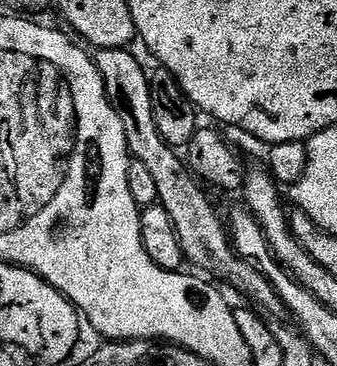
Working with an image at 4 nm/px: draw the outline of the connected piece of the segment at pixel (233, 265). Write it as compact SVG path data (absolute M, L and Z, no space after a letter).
M129 48L94 49L94 66L100 73L100 79L104 81L112 111L116 111L116 115L120 115L120 123L124 123L124 139L128 139L131 158L144 163L152 179L156 179L159 202L164 211L172 215L172 223L176 227L176 235L180 235L180 247L186 261L194 264L195 270L211 278L219 277L214 278L219 282L227 281L240 296L251 301L247 302L255 310L261 311L267 318L285 318L286 305L272 287L272 283L260 270L243 261L235 253L233 245L230 244L227 226L223 218L222 221L218 218L218 213L210 206L209 199L202 194L203 186L198 178L186 168L185 160L171 149L168 143L164 143L160 131L156 131L156 118L152 115L150 79L147 70L142 70L141 63L130 52Z

